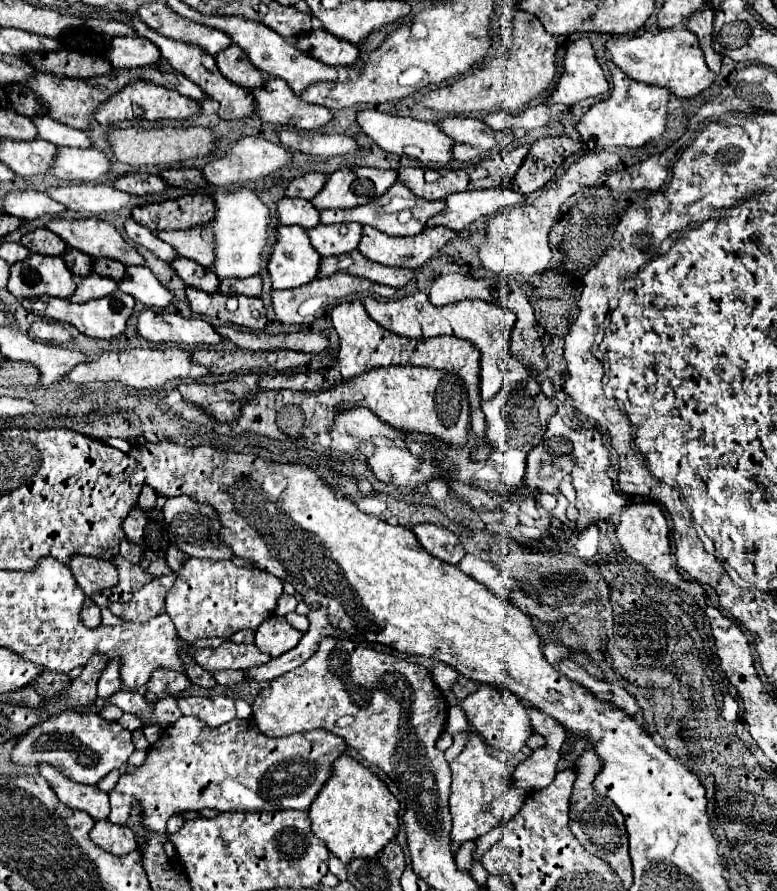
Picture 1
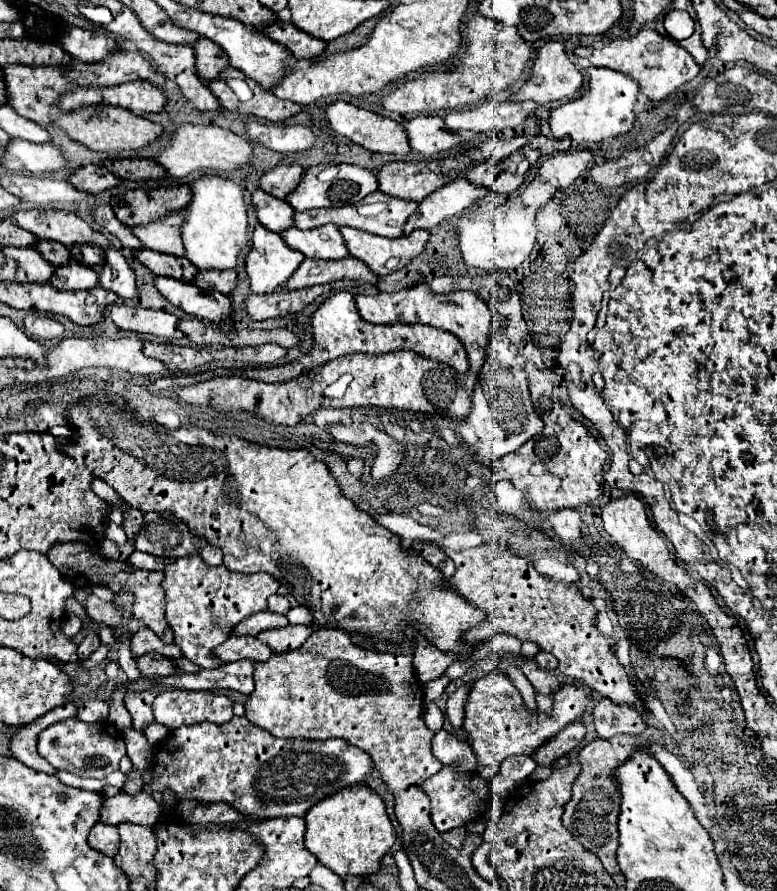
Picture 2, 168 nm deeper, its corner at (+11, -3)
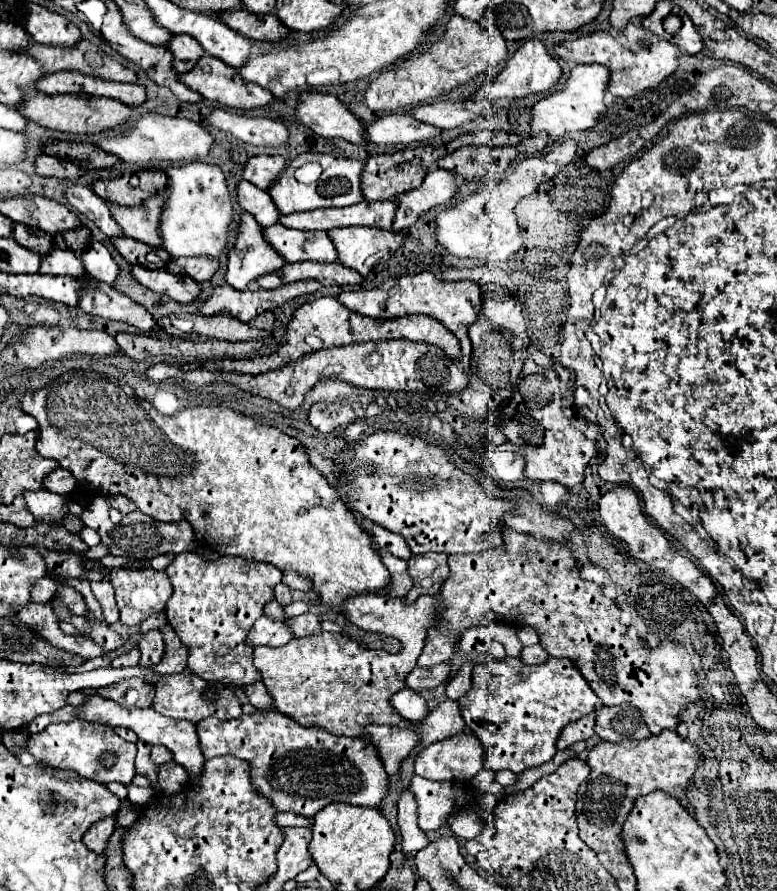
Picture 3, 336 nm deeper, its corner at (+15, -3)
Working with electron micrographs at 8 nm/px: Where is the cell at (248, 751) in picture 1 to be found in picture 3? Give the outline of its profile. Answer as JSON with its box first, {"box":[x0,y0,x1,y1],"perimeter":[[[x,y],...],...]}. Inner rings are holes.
{"box":[196,711,388,819],"perimeter":[[[256,711],[232,721],[206,717],[196,723],[196,733],[206,761],[218,755],[234,755],[248,761],[254,789],[272,801],[276,811],[292,811],[312,819],[324,805],[338,801],[378,807],[388,791],[388,773],[370,743],[334,737],[318,727],[300,727],[284,715]]]}

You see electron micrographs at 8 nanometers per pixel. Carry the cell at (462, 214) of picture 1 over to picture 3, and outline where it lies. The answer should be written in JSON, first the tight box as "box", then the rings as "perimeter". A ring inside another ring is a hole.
{"box":[392,167,458,233],"perimeter":[[[440,167],[432,169],[422,187],[412,189],[410,193],[404,193],[398,197],[398,211],[392,223],[392,229],[400,233],[402,229],[408,229],[416,223],[418,217],[422,217],[426,211],[434,207],[450,205],[452,199],[458,193],[456,175],[450,171],[444,171]]]}

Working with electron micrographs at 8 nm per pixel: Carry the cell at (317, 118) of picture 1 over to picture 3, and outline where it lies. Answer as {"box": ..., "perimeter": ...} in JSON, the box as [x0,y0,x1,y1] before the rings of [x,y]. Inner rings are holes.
{"box":[180,55,276,111],"perimeter":[[[204,55],[200,59],[200,63],[196,63],[196,67],[190,71],[190,73],[184,73],[180,75],[182,83],[188,85],[192,91],[198,91],[202,97],[210,99],[210,101],[216,101],[224,107],[230,107],[230,109],[242,109],[242,111],[248,111],[248,109],[258,109],[258,107],[268,107],[270,103],[276,101],[276,97],[266,91],[264,87],[258,87],[256,83],[250,83],[250,81],[244,81],[236,69],[228,67],[224,61],[212,57],[212,55]]]}

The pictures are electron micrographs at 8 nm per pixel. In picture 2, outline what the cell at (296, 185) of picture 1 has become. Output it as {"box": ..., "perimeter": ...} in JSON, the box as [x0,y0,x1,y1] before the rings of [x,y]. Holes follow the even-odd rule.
{"box":[260,165,304,199],"perimeter":[[[278,165],[260,177],[260,189],[278,199],[286,199],[286,195],[296,189],[302,175],[304,169],[300,165]]]}

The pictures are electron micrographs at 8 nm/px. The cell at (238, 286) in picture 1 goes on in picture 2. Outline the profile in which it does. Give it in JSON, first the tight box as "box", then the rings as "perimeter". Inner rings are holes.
{"box":[194,269,236,295],"perimeter":[[[198,269],[194,285],[200,289],[214,289],[228,295],[236,287],[236,271],[200,271]]]}

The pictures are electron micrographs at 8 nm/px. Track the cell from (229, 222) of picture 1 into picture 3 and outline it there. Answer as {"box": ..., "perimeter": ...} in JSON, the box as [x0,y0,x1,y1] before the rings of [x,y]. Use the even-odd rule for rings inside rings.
{"box":[160,163,234,257],"perimeter":[[[186,163],[182,167],[168,167],[166,205],[160,217],[162,247],[174,257],[220,257],[228,245],[228,231],[234,219],[234,209],[220,167],[210,163]]]}

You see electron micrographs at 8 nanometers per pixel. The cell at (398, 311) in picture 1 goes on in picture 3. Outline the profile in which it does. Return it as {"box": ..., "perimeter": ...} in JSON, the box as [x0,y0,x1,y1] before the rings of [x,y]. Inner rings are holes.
{"box":[338,273,482,371],"perimeter":[[[420,273],[420,275],[408,275],[408,277],[398,277],[386,281],[378,289],[370,291],[342,291],[338,295],[338,301],[346,305],[348,309],[372,317],[372,319],[392,319],[392,317],[404,317],[404,315],[428,315],[444,327],[448,327],[460,341],[462,347],[462,357],[460,365],[464,371],[468,371],[470,365],[470,353],[472,353],[472,343],[468,337],[468,329],[472,323],[476,323],[478,315],[482,313],[482,297],[480,297],[480,287],[472,281],[456,281],[456,283],[446,283],[434,277],[434,273]]]}

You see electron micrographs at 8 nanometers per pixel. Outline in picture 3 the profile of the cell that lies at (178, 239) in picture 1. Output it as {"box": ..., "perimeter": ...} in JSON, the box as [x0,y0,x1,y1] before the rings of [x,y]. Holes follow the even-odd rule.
{"box":[108,193,166,249],"perimeter":[[[156,193],[138,207],[120,207],[112,203],[108,203],[108,207],[126,237],[132,237],[136,241],[142,241],[160,249],[162,247],[160,215],[164,211],[164,203],[166,203],[164,197]]]}

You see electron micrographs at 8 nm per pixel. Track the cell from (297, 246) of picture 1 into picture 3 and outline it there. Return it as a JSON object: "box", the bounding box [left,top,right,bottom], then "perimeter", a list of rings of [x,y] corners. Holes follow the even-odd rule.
{"box":[226,213,284,291],"perimeter":[[[242,213],[238,241],[228,253],[226,283],[234,289],[246,291],[250,281],[280,271],[284,263],[284,257],[280,257],[264,239],[262,227],[256,223],[256,219],[250,213]]]}

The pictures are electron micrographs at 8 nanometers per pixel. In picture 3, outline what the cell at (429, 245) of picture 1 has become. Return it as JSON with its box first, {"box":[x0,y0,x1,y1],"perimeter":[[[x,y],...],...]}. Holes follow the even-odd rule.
{"box":[328,227,406,275],"perimeter":[[[348,227],[348,229],[332,229],[328,231],[332,243],[338,251],[338,261],[346,267],[368,275],[368,267],[364,265],[368,257],[376,253],[396,253],[406,239],[406,233],[380,231],[372,227]]]}

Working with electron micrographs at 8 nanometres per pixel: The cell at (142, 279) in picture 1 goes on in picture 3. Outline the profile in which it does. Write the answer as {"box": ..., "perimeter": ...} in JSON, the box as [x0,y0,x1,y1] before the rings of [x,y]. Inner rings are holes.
{"box":[80,239,120,285],"perimeter":[[[92,239],[88,251],[84,251],[80,255],[82,263],[84,263],[84,269],[86,273],[96,279],[96,281],[102,281],[102,283],[108,283],[108,285],[114,285],[116,283],[116,277],[120,273],[120,267],[116,265],[116,261],[112,259],[110,251],[96,239]]]}

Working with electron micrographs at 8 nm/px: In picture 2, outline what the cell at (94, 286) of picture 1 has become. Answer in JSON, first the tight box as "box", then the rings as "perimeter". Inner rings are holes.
{"box":[50,261,98,291],"perimeter":[[[70,261],[66,267],[58,267],[52,273],[50,285],[60,291],[80,291],[98,285],[98,273],[92,267]]]}

